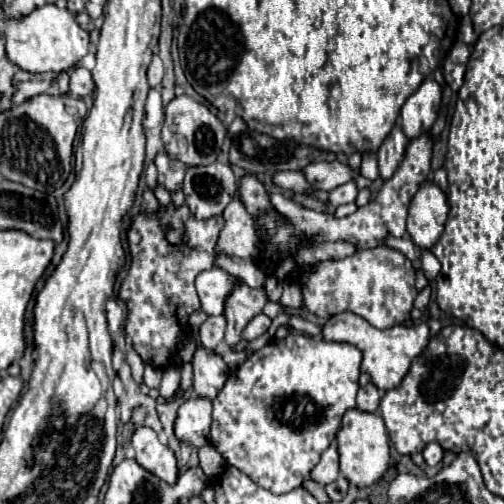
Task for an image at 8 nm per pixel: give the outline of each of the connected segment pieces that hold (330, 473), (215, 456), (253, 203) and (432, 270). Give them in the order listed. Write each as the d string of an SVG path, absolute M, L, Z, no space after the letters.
M331 444L331 446L321 454L319 464L313 466L313 470L311 470L311 480L315 480L315 482L327 486L327 484L331 484L337 476L339 476L339 454L337 454L335 444Z
M205 444L205 446L199 448L199 462L201 462L199 466L203 468L203 472L205 472L209 478L219 476L219 474L223 472L223 466L225 466L223 458L219 456L219 452L215 452L215 448L209 446L209 444Z
M247 174L241 180L239 196L241 196L241 202L245 204L247 212L253 216L253 220L259 220L259 216L263 216L263 214L275 212L275 208L273 208L271 200L269 200L269 194L263 188L263 184L257 178L253 178L251 174Z
M421 250L421 266L429 281L433 281L441 269L441 264L430 250Z

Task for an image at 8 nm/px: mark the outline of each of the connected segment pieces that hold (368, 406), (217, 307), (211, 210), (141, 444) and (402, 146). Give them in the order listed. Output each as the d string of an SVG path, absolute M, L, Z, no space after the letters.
M367 384L363 388L359 388L357 392L357 408L363 412L377 412L381 402L381 392L375 388L375 384Z
M219 268L201 272L195 278L195 288L201 300L201 310L209 316L219 316L223 312L223 300L231 292L231 274Z
M211 164L189 168L185 172L185 204L197 220L207 220L223 214L227 204L233 200L237 182L231 166Z
M137 428L131 436L131 448L135 452L135 460L147 468L149 472L155 472L161 480L167 484L173 484L177 480L177 460L175 454L159 442L153 428Z
M395 126L393 132L387 136L387 140L381 144L381 148L377 152L379 176L383 180L389 180L395 174L395 170L403 162L405 150L407 150L407 136L403 134L403 130L399 126Z

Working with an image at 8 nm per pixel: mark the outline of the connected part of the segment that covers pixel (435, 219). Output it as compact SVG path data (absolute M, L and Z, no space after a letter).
M423 182L413 196L407 216L407 232L417 248L433 248L447 220L447 196L433 182Z

